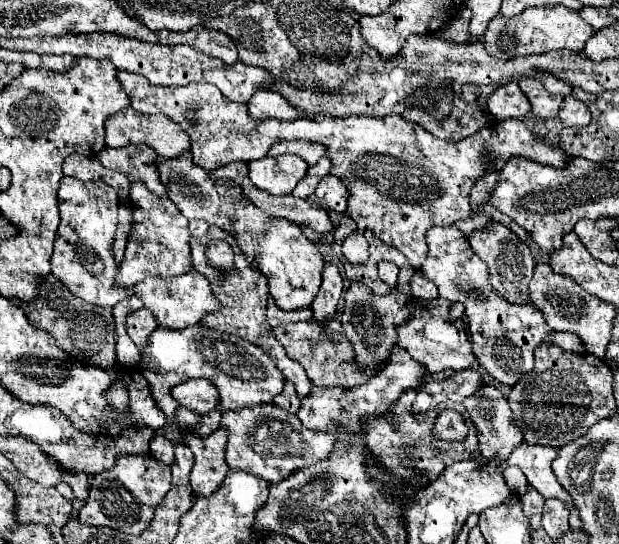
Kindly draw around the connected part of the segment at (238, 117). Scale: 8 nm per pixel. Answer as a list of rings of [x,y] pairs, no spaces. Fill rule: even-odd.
[[[117,72],[119,84],[125,88],[131,108],[143,114],[155,114],[163,112],[175,124],[179,124],[191,138],[191,154],[193,162],[201,166],[203,170],[217,170],[223,168],[231,162],[249,162],[255,158],[265,158],[269,148],[277,140],[309,140],[309,142],[319,142],[327,148],[325,158],[331,160],[333,168],[337,168],[335,174],[343,184],[347,184],[347,214],[355,220],[359,230],[371,230],[383,244],[397,248],[407,256],[411,266],[415,270],[421,268],[425,256],[427,256],[427,244],[425,244],[425,232],[431,226],[451,226],[457,220],[465,220],[471,214],[469,206],[469,190],[473,188],[475,180],[483,174],[483,152],[489,152],[489,158],[497,162],[499,158],[511,158],[511,156],[525,156],[529,160],[535,160],[539,164],[549,164],[555,168],[565,166],[567,154],[559,148],[547,146],[543,140],[535,138],[533,132],[519,120],[505,120],[505,122],[495,122],[493,126],[485,126],[479,132],[475,132],[469,138],[463,138],[461,142],[449,144],[433,134],[429,134],[425,128],[411,124],[403,120],[399,114],[393,116],[349,116],[349,118],[319,118],[319,120],[309,120],[309,118],[295,118],[295,120],[277,120],[277,118],[267,118],[267,120],[255,120],[249,114],[247,104],[231,102],[227,100],[215,86],[211,84],[187,84],[187,86],[155,86],[149,84],[147,78],[139,74],[129,74],[129,72]]]

